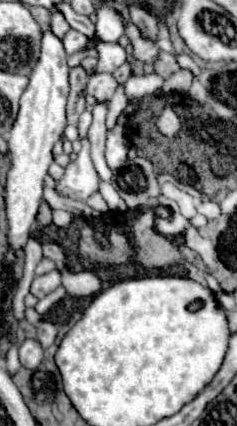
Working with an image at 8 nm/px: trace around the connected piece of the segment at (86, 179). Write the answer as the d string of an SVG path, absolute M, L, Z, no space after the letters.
M89 152L69 162L61 180L55 182L55 190L61 196L73 200L87 200L95 190L99 190L99 176L93 168Z

